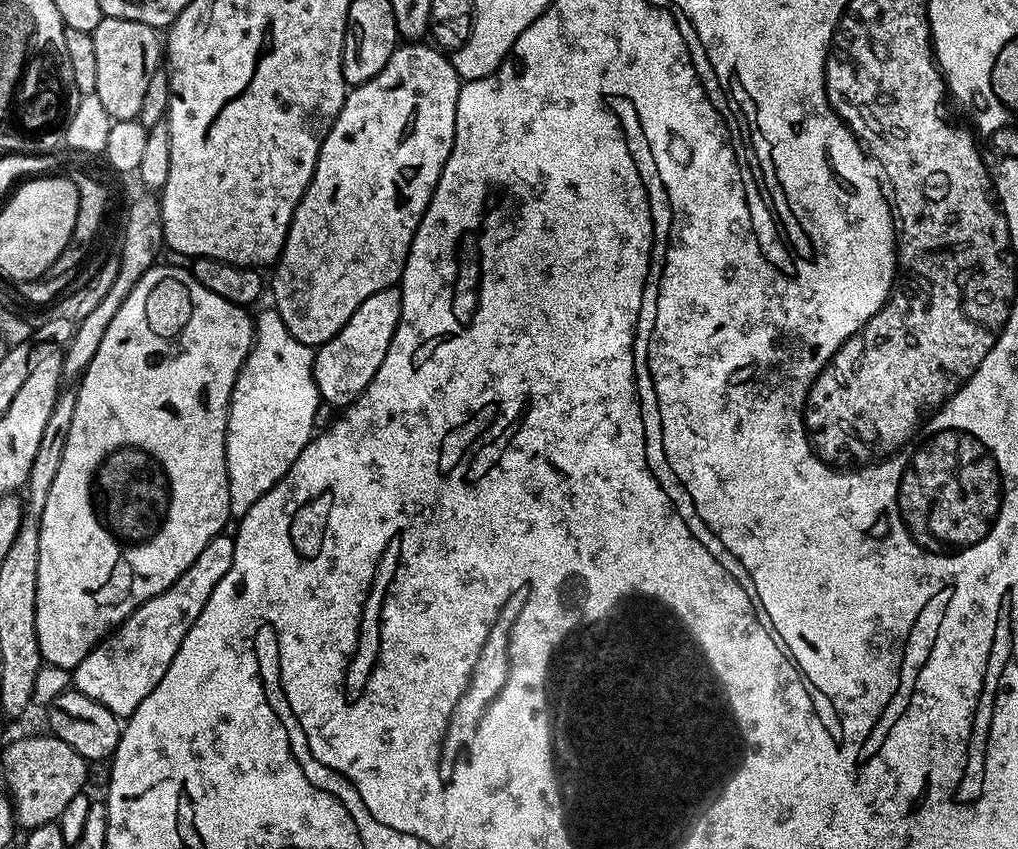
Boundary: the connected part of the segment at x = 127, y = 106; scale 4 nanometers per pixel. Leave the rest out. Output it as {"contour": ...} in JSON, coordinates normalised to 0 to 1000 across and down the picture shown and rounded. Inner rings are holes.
{"contour":[[[103,19],[89,40],[92,45],[92,88],[96,92],[92,112],[98,117],[104,134],[108,134],[111,143],[135,140],[139,130],[139,115],[143,112],[143,101],[147,101],[147,92],[159,75],[159,47],[158,44],[157,47],[153,44],[156,42],[154,34],[139,26]]]}

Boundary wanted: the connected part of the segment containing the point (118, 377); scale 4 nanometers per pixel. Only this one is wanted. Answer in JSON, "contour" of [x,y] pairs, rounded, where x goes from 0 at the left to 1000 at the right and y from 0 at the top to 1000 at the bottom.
{"contour":[[[160,309],[154,310],[124,346],[124,356],[116,360],[116,370],[108,378],[108,385],[96,408],[96,417],[78,444],[79,457],[74,458],[75,477],[73,497],[69,497],[69,511],[65,511],[65,530],[61,530],[61,544],[57,558],[53,558],[53,572],[45,587],[45,596],[39,611],[39,637],[37,638],[37,700],[35,701],[35,741],[39,776],[44,783],[74,789],[77,780],[88,770],[99,754],[114,743],[117,735],[139,709],[159,700],[198,653],[198,648],[211,631],[217,630],[226,614],[226,572],[224,571],[224,476],[228,472],[228,456],[232,442],[242,426],[248,410],[250,377],[245,364],[238,358],[222,356],[214,346],[202,342],[184,314],[168,316]]]}

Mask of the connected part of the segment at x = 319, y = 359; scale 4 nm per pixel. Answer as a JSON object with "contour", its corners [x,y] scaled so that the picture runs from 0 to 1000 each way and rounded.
{"contour":[[[392,338],[371,342],[371,346],[363,346],[352,365],[319,405],[309,411],[306,425],[306,443],[310,446],[310,457],[319,477],[334,476],[341,478],[361,457],[371,441],[371,431],[375,431],[375,422],[379,422],[379,412],[383,412],[383,403],[389,392],[393,378],[395,351]]]}

